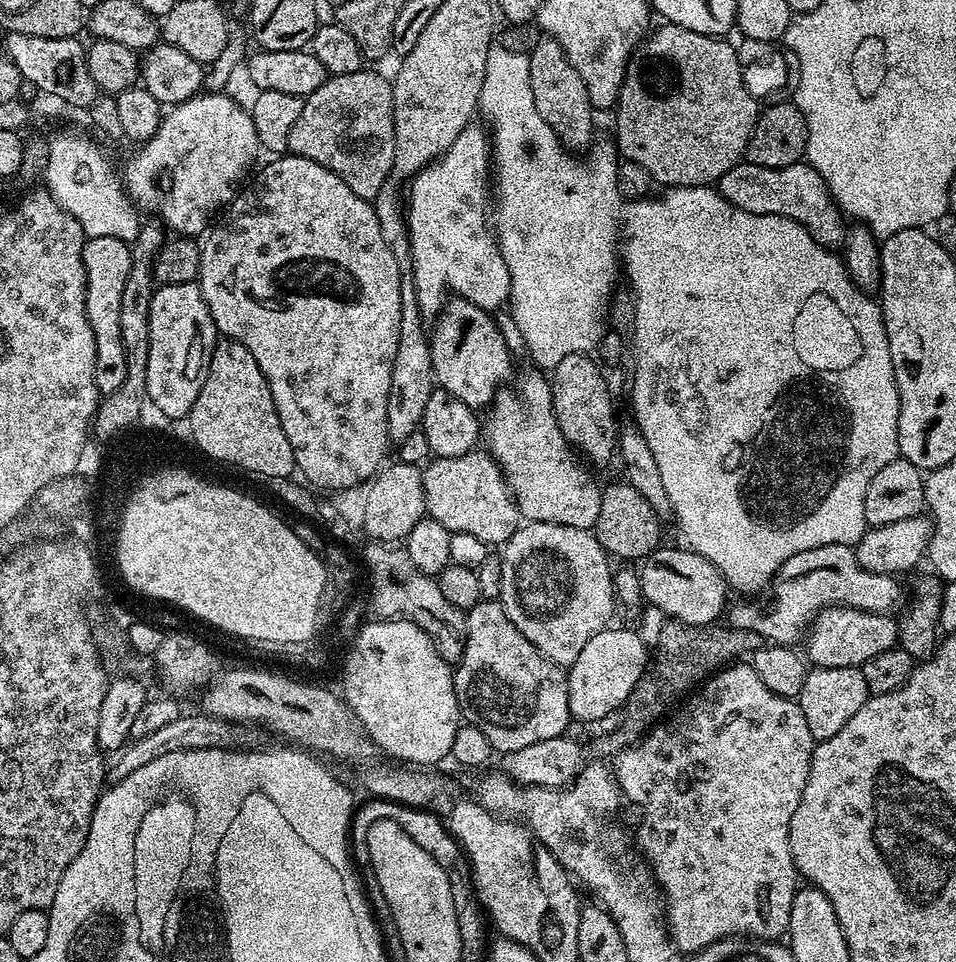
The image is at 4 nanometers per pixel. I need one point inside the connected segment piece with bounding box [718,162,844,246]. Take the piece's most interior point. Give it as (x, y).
(798, 192)

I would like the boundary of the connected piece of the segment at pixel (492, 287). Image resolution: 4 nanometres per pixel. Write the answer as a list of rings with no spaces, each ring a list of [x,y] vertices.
[[[476,127],[464,128],[441,156],[436,157],[427,168],[420,169],[410,180],[412,189],[408,192],[408,212],[406,208],[408,245],[412,251],[418,306],[428,318],[435,317],[443,309],[449,295],[448,288],[457,297],[474,302],[485,310],[496,310],[510,296],[508,267],[490,223],[490,140],[483,127]]]

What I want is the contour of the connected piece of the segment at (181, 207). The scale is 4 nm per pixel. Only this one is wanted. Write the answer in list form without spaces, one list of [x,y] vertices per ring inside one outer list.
[[[219,91],[191,96],[190,99],[175,105],[169,112],[172,113],[169,116],[167,113],[161,119],[155,134],[143,141],[137,147],[140,149],[125,162],[124,172],[122,168],[122,183],[124,191],[131,196],[137,209],[147,213],[146,211],[152,212],[157,208],[161,216],[159,219],[169,229],[172,227],[176,231],[173,233],[192,238],[197,235],[195,232],[205,231],[204,223],[211,218],[212,212],[231,205],[232,197],[238,191],[236,183],[239,182],[240,175],[247,170],[248,163],[255,158],[256,152],[258,153],[256,131],[251,113],[238,107],[228,95]]]

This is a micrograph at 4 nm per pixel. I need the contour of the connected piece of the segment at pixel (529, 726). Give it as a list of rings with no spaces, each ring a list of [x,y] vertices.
[[[481,599],[479,604],[467,609],[466,615],[466,646],[454,668],[456,701],[461,717],[478,726],[500,754],[565,735],[570,725],[565,669],[547,660],[520,633],[495,599]]]

